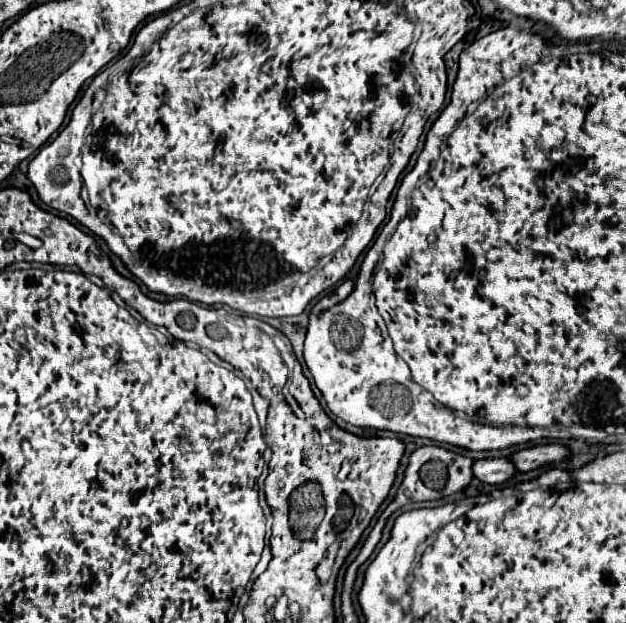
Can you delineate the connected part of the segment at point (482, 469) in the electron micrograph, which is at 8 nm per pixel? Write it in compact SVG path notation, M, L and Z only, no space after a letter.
M481 459L481 461L475 461L473 473L483 483L503 485L517 473L517 467L509 459L507 461L505 459Z

